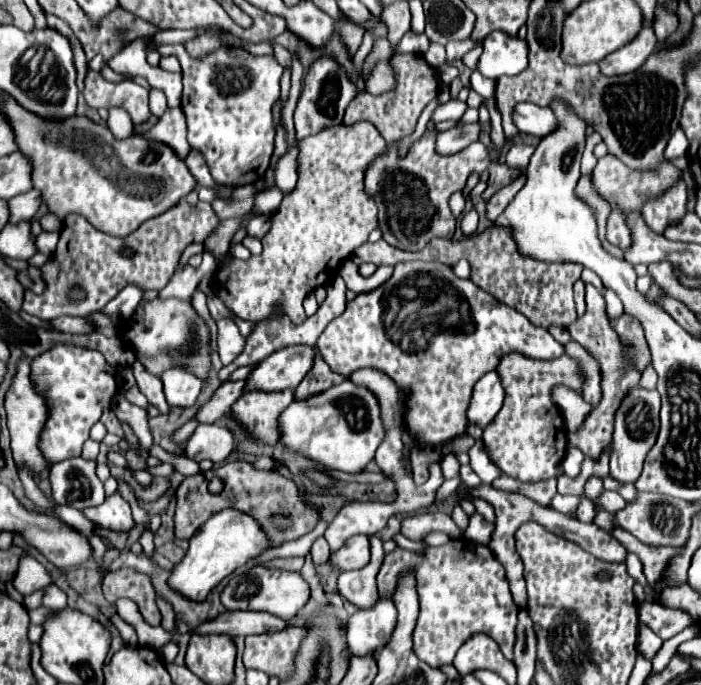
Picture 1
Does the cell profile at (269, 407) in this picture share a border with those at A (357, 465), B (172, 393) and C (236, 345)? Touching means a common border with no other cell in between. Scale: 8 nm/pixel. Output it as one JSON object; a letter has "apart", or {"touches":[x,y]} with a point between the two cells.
{"A":{"touches":[278,420]},"B":"apart","C":"apart"}

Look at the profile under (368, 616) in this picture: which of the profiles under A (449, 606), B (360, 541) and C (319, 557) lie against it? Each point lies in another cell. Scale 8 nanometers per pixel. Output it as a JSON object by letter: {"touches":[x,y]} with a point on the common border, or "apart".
{"A":{"touches":[386,598]},"B":"apart","C":"apart"}

